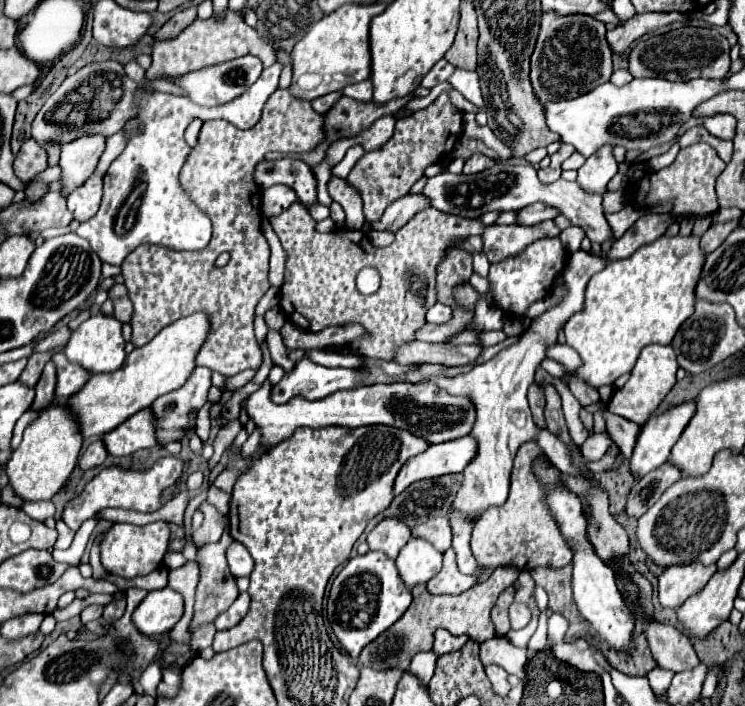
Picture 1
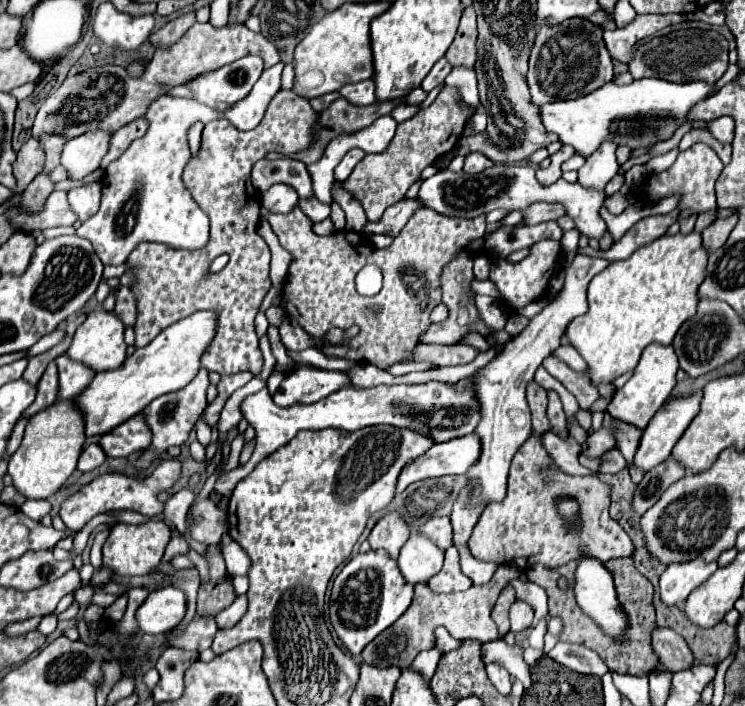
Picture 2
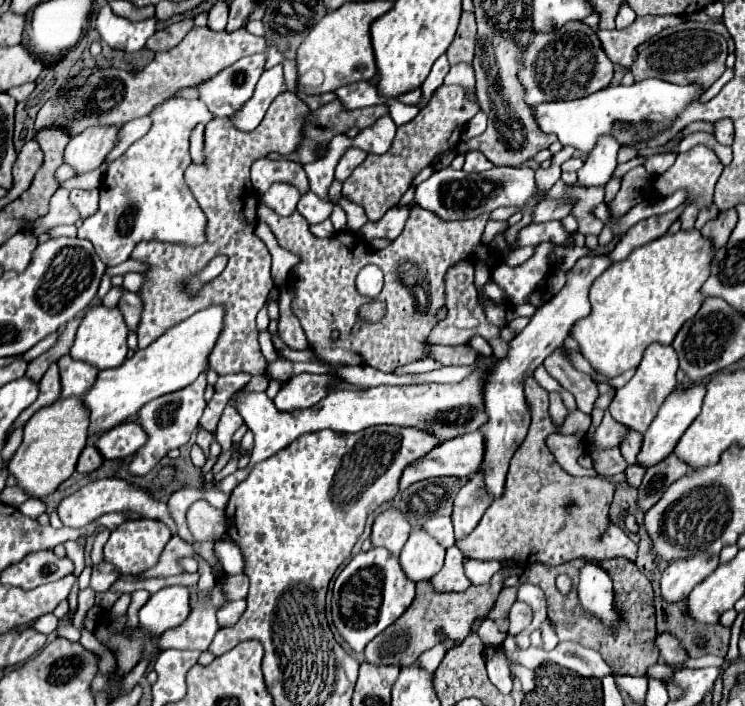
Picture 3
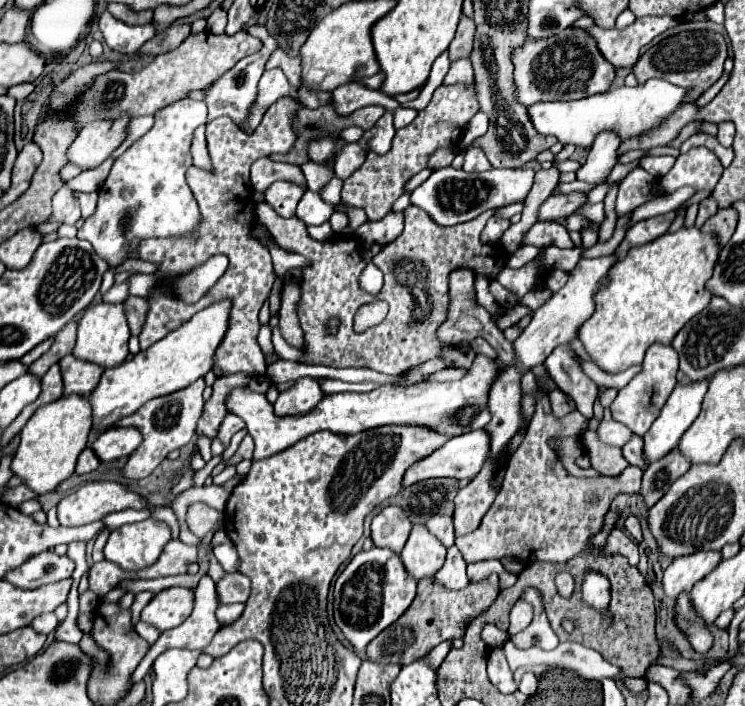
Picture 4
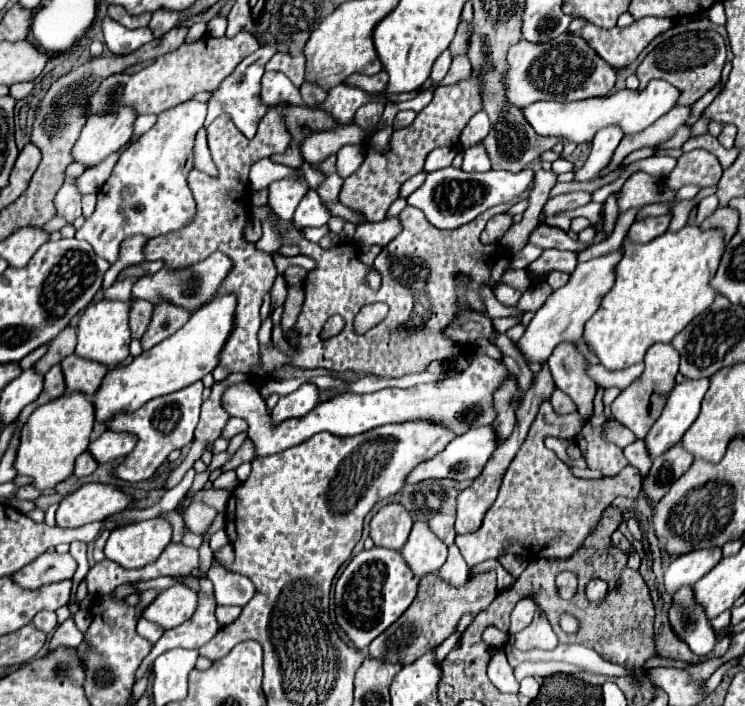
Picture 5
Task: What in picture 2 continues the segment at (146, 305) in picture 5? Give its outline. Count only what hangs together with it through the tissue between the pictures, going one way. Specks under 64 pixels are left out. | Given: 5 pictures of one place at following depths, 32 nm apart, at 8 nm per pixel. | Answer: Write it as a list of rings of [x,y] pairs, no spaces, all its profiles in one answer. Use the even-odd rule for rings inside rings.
[[[116,286],[114,288],[114,294],[116,294],[116,316],[120,320],[124,320],[126,326],[132,326],[132,320],[136,318],[136,302],[132,300],[132,292],[128,292],[126,286]]]

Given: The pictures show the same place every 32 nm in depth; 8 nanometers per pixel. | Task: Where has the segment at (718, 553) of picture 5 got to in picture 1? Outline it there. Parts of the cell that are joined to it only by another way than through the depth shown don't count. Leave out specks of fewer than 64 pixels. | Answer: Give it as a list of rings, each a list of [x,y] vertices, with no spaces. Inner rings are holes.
[[[676,566],[666,568],[658,582],[658,600],[664,608],[680,608],[692,594],[700,592],[710,576],[716,572],[716,566]]]

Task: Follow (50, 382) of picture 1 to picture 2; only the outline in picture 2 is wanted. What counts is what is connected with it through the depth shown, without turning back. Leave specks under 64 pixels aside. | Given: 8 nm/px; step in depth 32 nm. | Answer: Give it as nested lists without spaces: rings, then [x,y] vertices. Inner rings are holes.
[[[50,362],[38,382],[38,394],[36,400],[28,406],[28,412],[24,412],[24,416],[36,414],[48,406],[52,406],[56,402],[56,388],[58,388],[58,372],[56,372],[56,364]]]

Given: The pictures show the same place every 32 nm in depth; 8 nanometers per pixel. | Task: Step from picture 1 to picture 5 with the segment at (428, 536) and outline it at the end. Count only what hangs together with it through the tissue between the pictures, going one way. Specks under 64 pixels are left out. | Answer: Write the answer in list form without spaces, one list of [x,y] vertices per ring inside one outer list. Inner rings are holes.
[[[434,514],[434,516],[428,520],[428,526],[430,526],[430,530],[432,530],[446,546],[452,546],[452,544],[454,544],[454,538],[456,538],[456,532],[454,532],[454,516]]]

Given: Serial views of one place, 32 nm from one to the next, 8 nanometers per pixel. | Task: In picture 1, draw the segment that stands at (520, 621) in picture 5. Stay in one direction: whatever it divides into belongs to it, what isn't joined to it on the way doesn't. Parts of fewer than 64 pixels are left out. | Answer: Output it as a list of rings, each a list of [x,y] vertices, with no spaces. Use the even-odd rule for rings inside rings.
[[[513,604],[510,606],[510,624],[522,628],[530,622],[530,610],[525,604]]]

